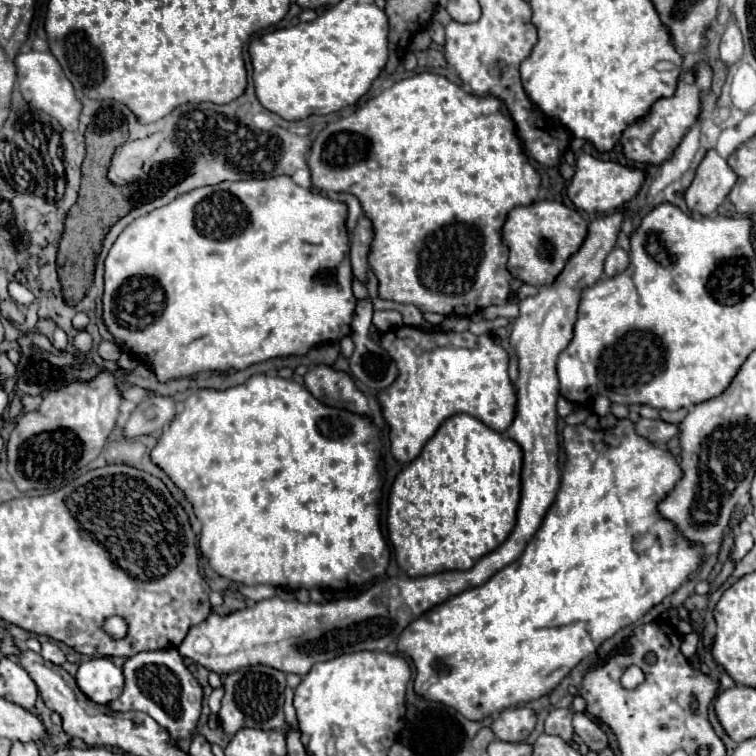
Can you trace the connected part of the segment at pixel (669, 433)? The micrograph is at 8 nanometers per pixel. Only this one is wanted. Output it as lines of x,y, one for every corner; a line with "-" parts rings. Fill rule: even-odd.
640,418
636,422
636,434
646,438
648,442
662,446
666,444
672,436
678,434
678,428
674,424
662,422
662,420
648,420
648,418

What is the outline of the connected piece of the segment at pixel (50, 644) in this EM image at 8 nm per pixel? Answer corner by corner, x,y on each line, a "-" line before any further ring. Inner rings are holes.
52,639
42,644
42,652
40,652
40,654
42,654
44,660
48,660
48,662
52,662
52,664
58,664
58,666
62,666
62,664
66,662
64,652
60,650
58,643

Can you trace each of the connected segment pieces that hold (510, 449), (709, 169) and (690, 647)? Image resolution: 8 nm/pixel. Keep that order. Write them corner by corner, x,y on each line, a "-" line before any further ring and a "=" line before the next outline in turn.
454,414
426,442
420,456
406,464
388,494
388,538
396,562
410,578
446,570
470,570
476,560
498,548
514,528
520,502
520,446
470,414
=
710,150
696,170
692,186
686,190
686,204
692,216
710,216
728,196
736,182
736,174
728,162
=
694,631
685,635
682,640
682,646
680,646
680,652
682,652
686,658
690,658
690,656
696,653
699,641
700,635

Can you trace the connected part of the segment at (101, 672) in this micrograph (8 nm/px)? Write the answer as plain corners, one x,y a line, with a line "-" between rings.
94,658
80,664
76,672
76,684
96,704
108,704
122,694
124,674
108,658

